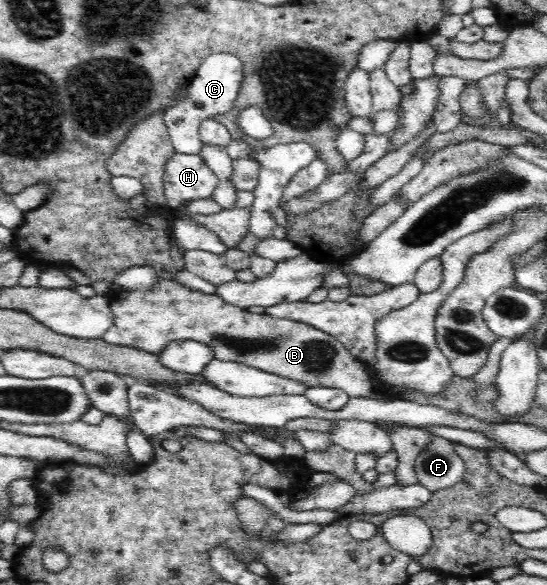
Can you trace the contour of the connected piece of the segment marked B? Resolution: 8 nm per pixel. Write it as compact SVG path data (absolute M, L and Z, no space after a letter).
M158 278L158 284L152 290L122 290L109 294L110 310L113 314L113 323L103 339L110 344L131 346L141 351L158 354L164 347L176 340L195 340L207 344L214 351L218 360L236 362L283 376L290 380L299 380L308 387L322 386L345 390L349 396L370 397L374 399L396 399L396 396L387 396L371 383L364 362L355 356L336 338L311 324L296 322L286 318L276 318L261 310L248 310L230 304L216 293L204 294L192 290L177 280Z

